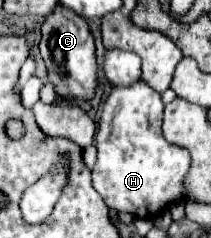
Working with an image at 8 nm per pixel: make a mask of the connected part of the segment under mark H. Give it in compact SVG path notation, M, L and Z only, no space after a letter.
M144 80L132 86L114 86L108 94L96 132L98 158L92 168L92 182L104 202L134 218L154 218L168 202L184 196L184 176L190 168L190 154L186 148L174 146L162 136L160 94Z

